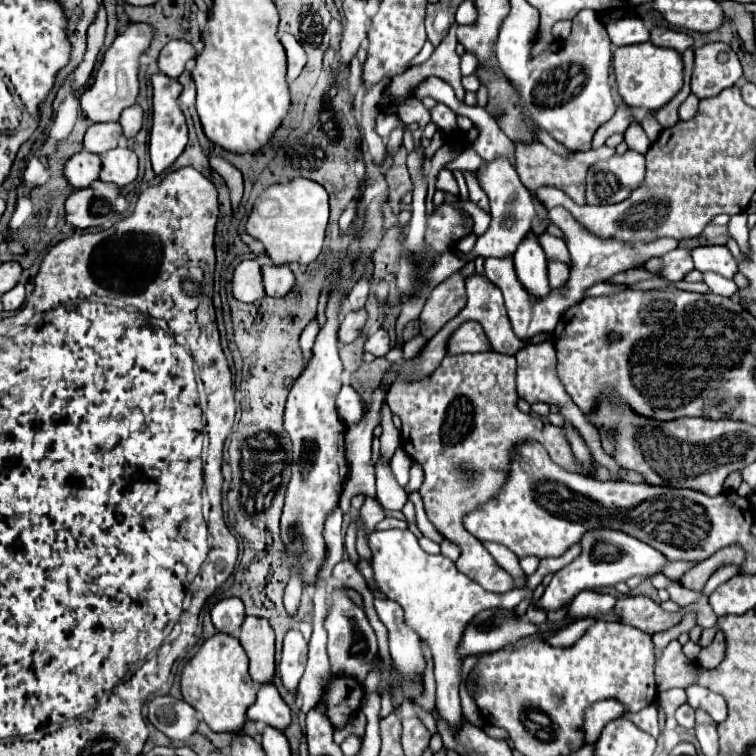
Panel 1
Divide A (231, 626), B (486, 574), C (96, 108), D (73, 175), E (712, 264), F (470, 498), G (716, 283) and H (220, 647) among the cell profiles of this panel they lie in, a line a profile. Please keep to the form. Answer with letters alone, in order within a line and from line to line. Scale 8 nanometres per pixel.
A
B F
C
D
E
G
H

